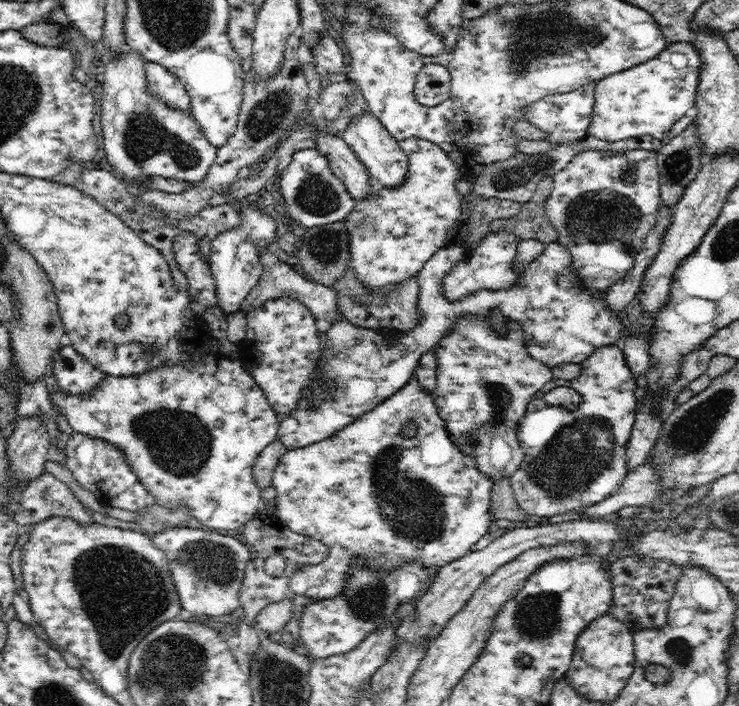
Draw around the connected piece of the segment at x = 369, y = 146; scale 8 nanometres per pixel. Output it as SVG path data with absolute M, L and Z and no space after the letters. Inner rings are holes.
M366 111L351 121L341 137L356 153L360 162L364 163L369 174L374 176L382 187L392 189L405 184L406 178L408 178L408 155L404 153L399 142L370 112Z

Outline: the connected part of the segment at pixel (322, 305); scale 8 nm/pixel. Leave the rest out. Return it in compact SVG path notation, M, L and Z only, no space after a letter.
M274 246L268 249L260 249L259 255L261 256L263 276L259 283L248 293L240 310L247 312L254 308L260 308L264 302L268 302L268 299L285 295L292 300L298 300L298 302L305 304L318 320L327 320L331 323L338 320L338 312L341 312L341 310L338 308L336 291L332 287L327 287L322 283L316 283L312 279L307 279L301 271L292 268L286 261L280 261L278 256L274 255Z

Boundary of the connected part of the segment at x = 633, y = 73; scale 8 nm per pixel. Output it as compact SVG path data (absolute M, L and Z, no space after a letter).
M690 41L673 42L653 60L600 80L587 134L617 142L646 134L666 141L672 126L695 105L701 72L699 51Z

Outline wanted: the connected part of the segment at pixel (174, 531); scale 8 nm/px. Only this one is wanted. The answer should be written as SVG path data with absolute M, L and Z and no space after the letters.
M168 528L151 539L166 554L182 609L197 616L229 616L240 607L239 593L253 554L244 542L215 529Z

